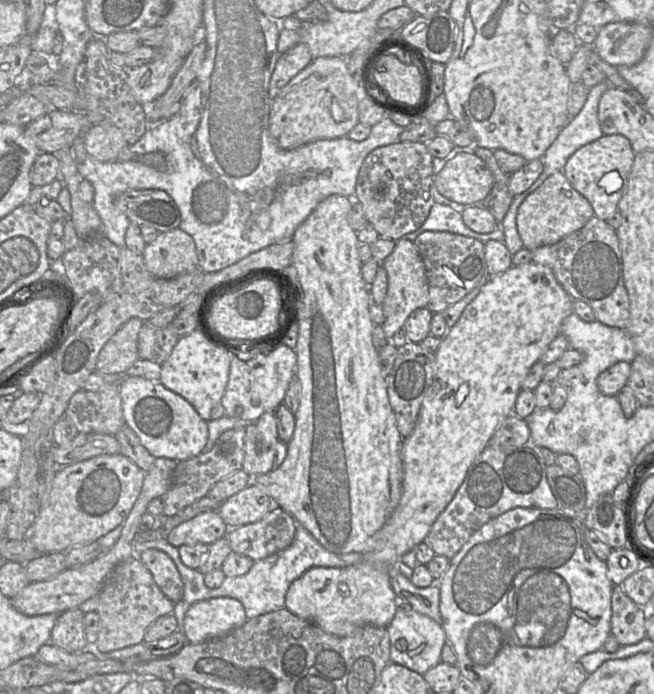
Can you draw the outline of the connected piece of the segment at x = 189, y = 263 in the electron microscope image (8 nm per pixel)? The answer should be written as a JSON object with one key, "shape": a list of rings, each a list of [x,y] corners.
{"shape":[[[179,227],[170,231],[160,232],[154,241],[146,244],[142,256],[148,271],[156,278],[174,278],[198,268],[195,242],[188,233]]]}

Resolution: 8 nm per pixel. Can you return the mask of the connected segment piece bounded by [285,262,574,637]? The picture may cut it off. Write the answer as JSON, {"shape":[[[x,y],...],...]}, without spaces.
{"shape":[[[528,263],[518,266],[512,266],[505,272],[492,276],[493,278],[487,283],[476,296],[476,298],[465,308],[462,315],[450,328],[445,336],[442,338],[438,350],[435,352],[435,372],[432,385],[423,399],[419,416],[415,428],[410,436],[404,438],[402,448],[402,459],[404,466],[404,477],[402,484],[402,495],[400,502],[390,518],[383,525],[383,527],[367,542],[367,552],[365,552],[363,561],[344,568],[332,567],[314,567],[307,570],[301,577],[294,580],[290,585],[285,599],[285,608],[296,616],[312,622],[320,627],[323,631],[339,636],[345,637],[353,634],[355,631],[366,625],[377,627],[387,627],[395,617],[398,609],[396,605],[396,594],[392,589],[391,582],[388,575],[388,569],[395,566],[401,560],[401,557],[413,548],[417,547],[426,540],[432,525],[437,517],[451,502],[457,490],[463,483],[465,476],[474,462],[474,460],[482,453],[482,451],[489,444],[490,438],[493,436],[498,425],[509,415],[513,413],[517,397],[521,391],[521,385],[530,371],[531,367],[540,360],[541,355],[546,350],[548,345],[561,334],[561,326],[565,318],[573,311],[573,299],[567,294],[560,283],[557,281],[551,268],[536,264]]]}

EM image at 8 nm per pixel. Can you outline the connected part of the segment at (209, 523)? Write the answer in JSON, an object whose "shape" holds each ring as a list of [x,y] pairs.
{"shape":[[[217,510],[206,511],[175,527],[166,537],[175,546],[212,544],[229,531]]]}

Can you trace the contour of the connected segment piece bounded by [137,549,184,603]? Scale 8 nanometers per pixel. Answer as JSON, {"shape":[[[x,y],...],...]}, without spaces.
{"shape":[[[147,549],[137,556],[152,573],[161,591],[173,603],[179,602],[183,597],[184,584],[170,556],[159,549]]]}

